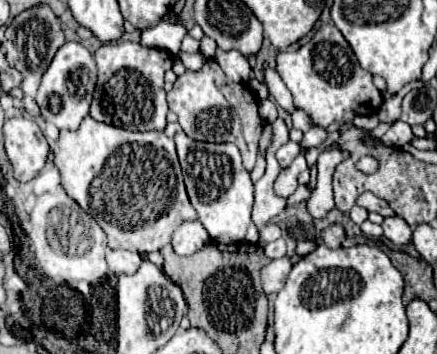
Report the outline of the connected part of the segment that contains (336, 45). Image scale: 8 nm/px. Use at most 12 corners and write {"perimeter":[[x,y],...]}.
{"perimeter":[[332,23],[276,71],[314,125],[376,113],[382,95]]}

